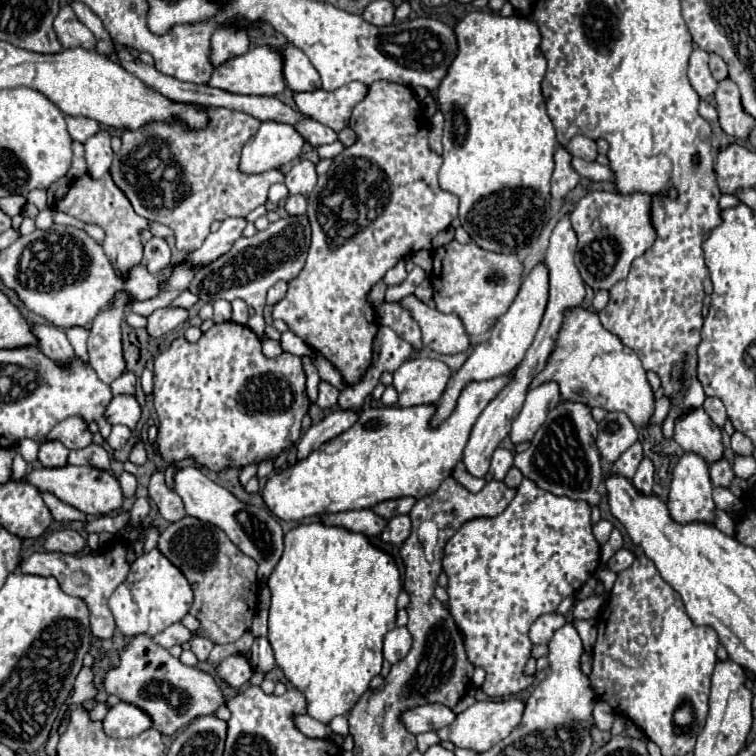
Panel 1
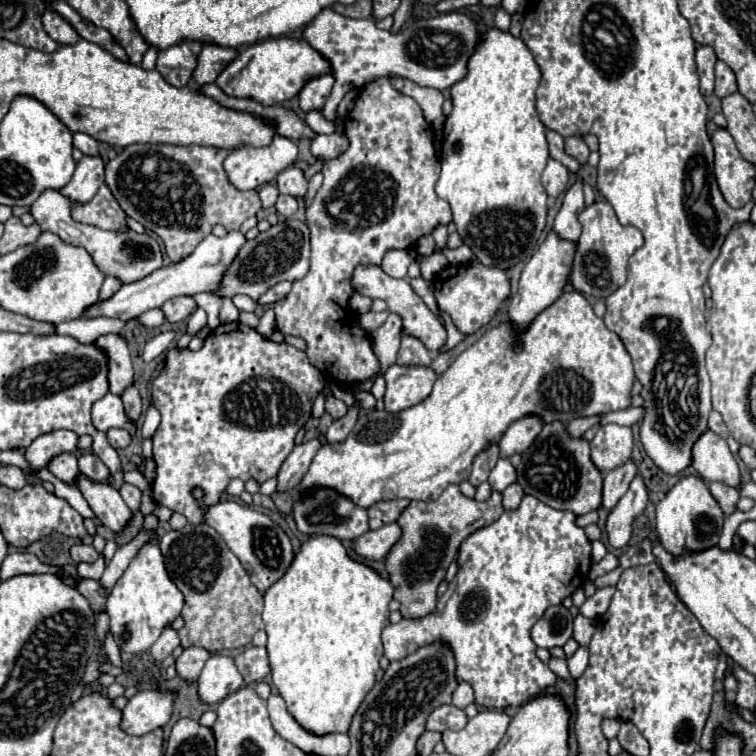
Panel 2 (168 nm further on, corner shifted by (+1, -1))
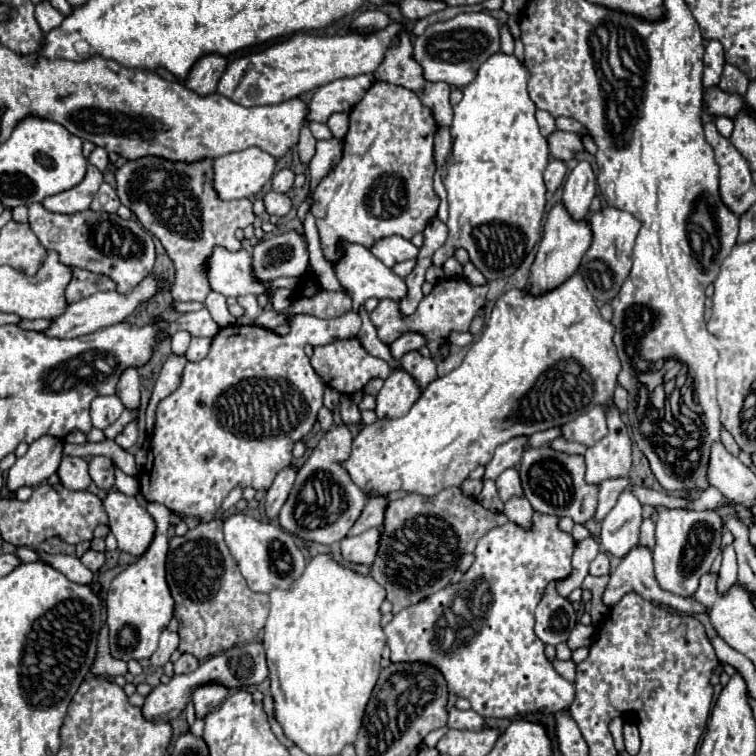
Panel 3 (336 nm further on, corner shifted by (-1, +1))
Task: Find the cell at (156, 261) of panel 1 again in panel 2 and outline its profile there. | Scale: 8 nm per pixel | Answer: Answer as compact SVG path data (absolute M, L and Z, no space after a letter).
M44 191L32 203L30 215L40 225L42 231L56 233L68 245L84 247L92 255L96 267L100 267L100 271L104 275L116 275L122 283L134 283L136 279L142 279L142 277L146 277L152 271L162 267L160 245L158 245L158 241L154 237L150 237L146 233L134 233L132 229L124 231L124 233L114 233L114 231L102 231L98 227L78 223L78 221L72 219L70 203L68 203L66 197L60 195L60 191Z

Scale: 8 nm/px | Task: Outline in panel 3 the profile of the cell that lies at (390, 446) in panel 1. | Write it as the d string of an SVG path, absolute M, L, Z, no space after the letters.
M578 273L540 297L518 289L506 291L496 301L490 321L470 345L462 365L434 379L404 417L378 419L372 425L364 425L352 441L350 457L340 465L366 497L388 495L392 491L434 497L446 487L460 485L468 479L470 471L486 465L494 449L510 437L558 427L588 413L594 405L606 405L614 397L622 369L612 337L614 325L600 317L594 297Z

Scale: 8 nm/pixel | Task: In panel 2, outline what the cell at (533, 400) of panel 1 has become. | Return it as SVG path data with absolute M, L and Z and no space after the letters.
M526 415L520 421L512 423L498 443L500 457L508 459L516 453L524 453L540 431L542 431L542 421L536 415Z

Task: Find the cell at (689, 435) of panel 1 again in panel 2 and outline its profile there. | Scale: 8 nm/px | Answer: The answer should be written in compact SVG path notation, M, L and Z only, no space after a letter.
M706 431L692 449L692 467L700 473L706 483L720 481L730 487L740 487L740 469L730 453L726 441L712 431Z

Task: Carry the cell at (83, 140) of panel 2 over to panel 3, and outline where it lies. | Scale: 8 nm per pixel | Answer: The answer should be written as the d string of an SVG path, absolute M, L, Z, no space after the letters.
M96 147L96 149L90 153L88 161L90 161L92 165L96 165L100 171L104 171L106 165L108 165L108 153L106 153L102 147Z

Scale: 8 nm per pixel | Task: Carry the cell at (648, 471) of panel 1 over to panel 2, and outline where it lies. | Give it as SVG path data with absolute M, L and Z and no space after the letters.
M636 475L626 495L606 517L606 535L614 549L624 549L628 545L632 535L632 523L638 515L644 513L646 503L648 503L648 491L642 483L642 477Z

